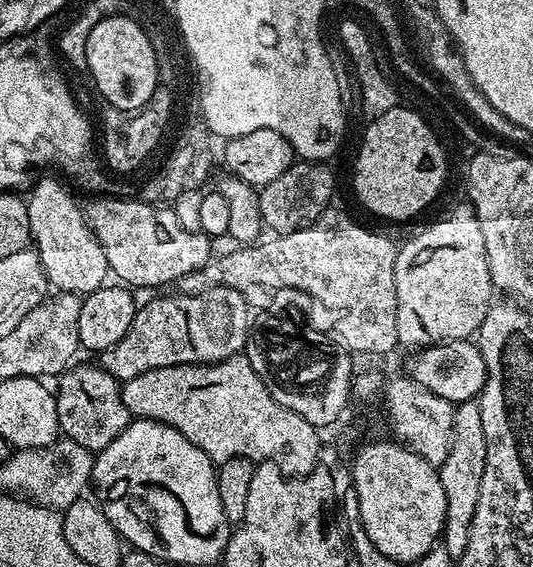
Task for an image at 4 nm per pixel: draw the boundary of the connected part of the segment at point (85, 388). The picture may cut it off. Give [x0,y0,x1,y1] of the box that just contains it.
[55,363,133,454]

